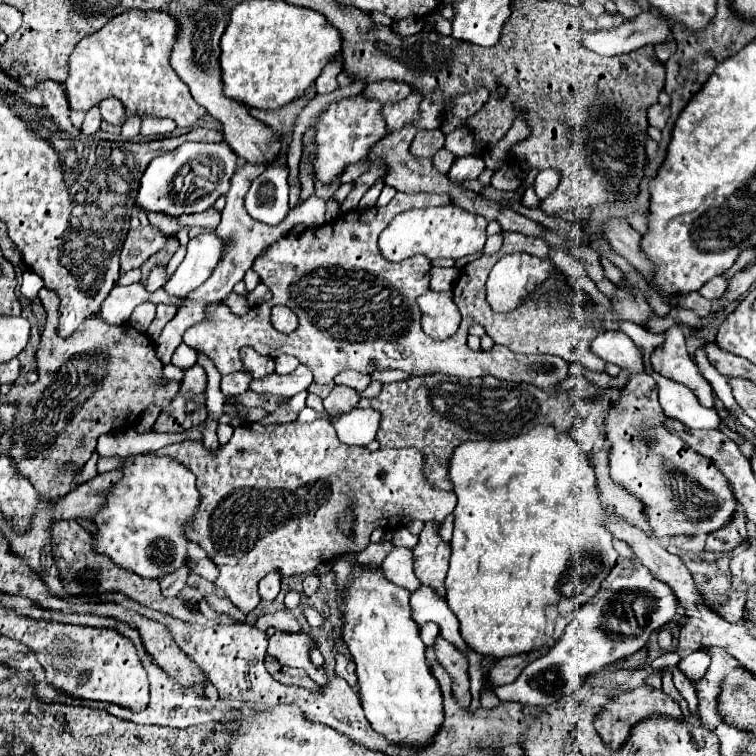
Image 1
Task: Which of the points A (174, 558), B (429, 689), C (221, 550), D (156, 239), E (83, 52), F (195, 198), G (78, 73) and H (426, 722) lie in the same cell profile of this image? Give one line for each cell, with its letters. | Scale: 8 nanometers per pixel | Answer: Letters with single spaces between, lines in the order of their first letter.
A
B H
C
D
E G
F

